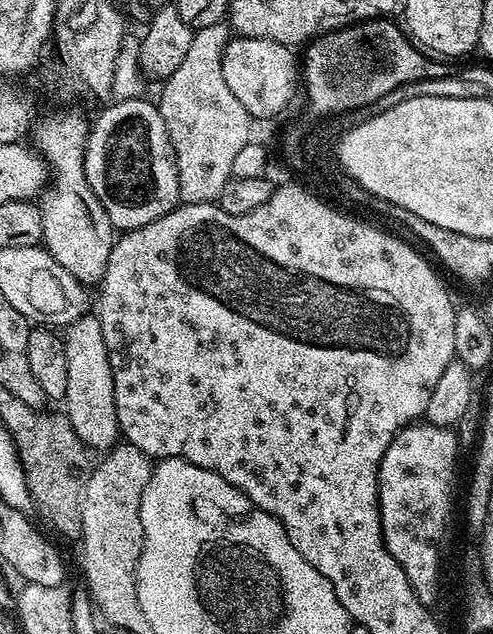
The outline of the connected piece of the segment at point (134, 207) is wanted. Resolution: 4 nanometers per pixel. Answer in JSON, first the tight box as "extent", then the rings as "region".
{"extent":[84,98,180,229],"region":[[[146,98],[108,104],[90,125],[84,172],[116,229],[140,228],[180,203],[173,146],[158,107]]]}

